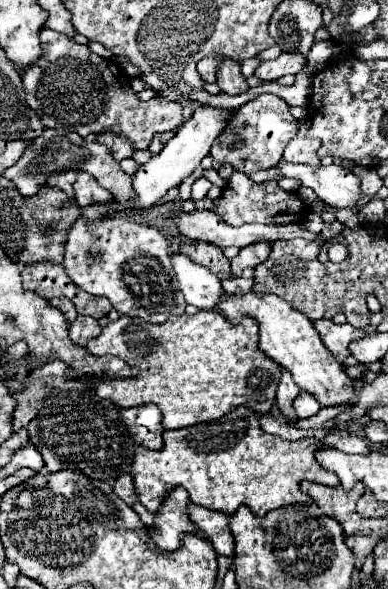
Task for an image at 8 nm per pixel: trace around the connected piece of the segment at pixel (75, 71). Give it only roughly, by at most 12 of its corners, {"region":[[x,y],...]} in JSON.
{"region":[[43,28],[21,70],[45,128],[119,132],[137,150],[183,124],[139,102],[115,60]]}

